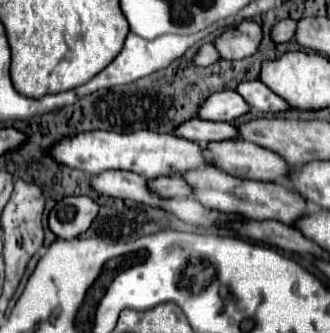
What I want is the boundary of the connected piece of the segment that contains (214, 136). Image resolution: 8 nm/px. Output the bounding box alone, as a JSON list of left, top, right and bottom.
[176,118,240,144]

